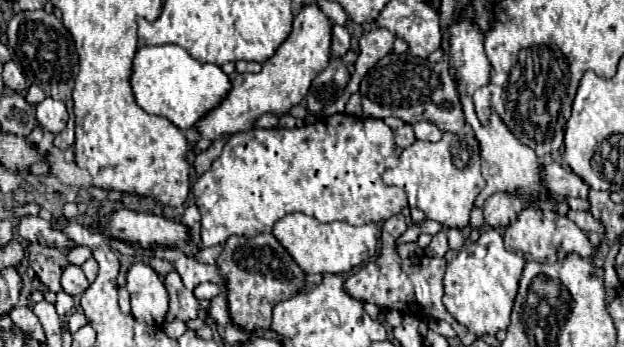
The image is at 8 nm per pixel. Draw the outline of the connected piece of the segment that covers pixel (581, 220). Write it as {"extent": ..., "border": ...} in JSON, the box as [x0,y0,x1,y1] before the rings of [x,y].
{"extent":[567,209,605,236],"border":[[[570,209],[567,213],[567,216],[585,232],[594,231],[602,236],[605,234],[604,225],[595,220],[589,212],[574,211]]]}

